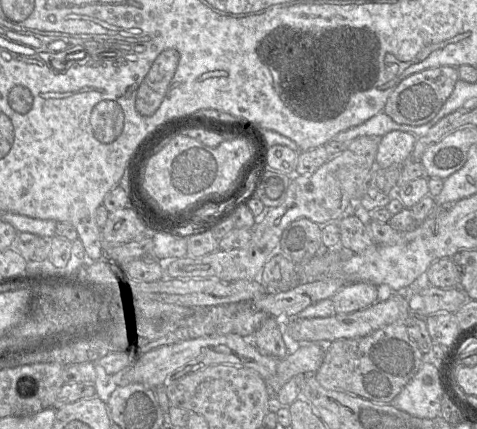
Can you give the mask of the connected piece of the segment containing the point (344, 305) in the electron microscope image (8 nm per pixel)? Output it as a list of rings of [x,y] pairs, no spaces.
[[[368,282],[347,283],[331,299],[337,314],[355,312],[378,301],[377,287]]]

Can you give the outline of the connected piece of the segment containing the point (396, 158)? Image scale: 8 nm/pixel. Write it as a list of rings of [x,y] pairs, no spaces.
[[[393,130],[381,137],[376,153],[376,166],[388,168],[408,163],[417,138],[410,132]]]

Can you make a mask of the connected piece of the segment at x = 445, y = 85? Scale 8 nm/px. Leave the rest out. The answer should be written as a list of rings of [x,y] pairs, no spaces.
[[[454,66],[432,67],[415,72],[398,84],[390,94],[383,111],[400,124],[425,124],[438,113],[453,92],[458,79],[458,69]]]

